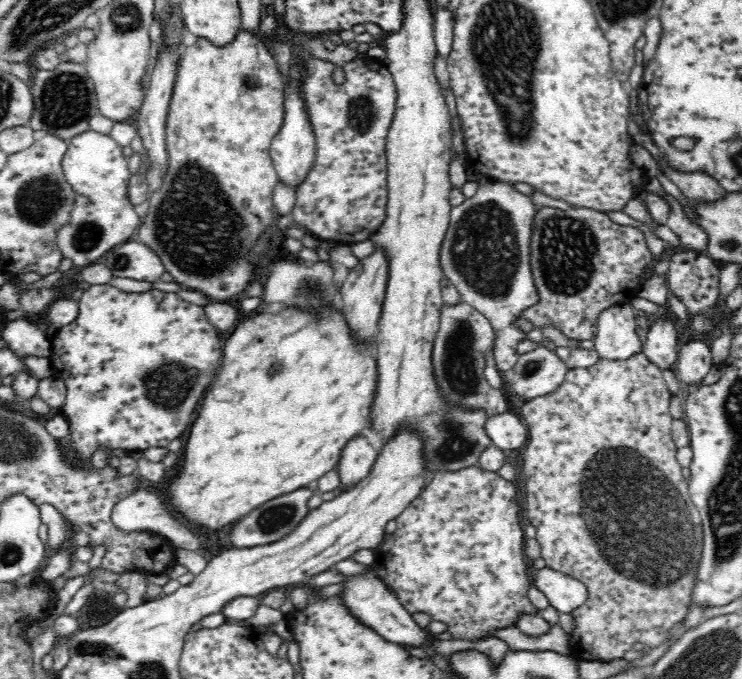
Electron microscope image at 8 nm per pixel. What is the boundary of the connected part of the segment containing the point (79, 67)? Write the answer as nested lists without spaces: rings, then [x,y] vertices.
[[[85,60],[79,63],[60,62],[54,70],[40,70],[33,67],[31,93],[34,97],[34,112],[30,126],[34,131],[43,130],[45,134],[56,135],[69,141],[88,132],[90,118],[101,114],[95,84],[87,71]]]

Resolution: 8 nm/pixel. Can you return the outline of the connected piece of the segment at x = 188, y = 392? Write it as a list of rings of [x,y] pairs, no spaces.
[[[108,284],[91,285],[82,293],[79,300],[79,313],[72,324],[57,329],[50,337],[53,376],[64,381],[67,388],[65,405],[60,408],[60,414],[64,415],[69,422],[69,436],[65,441],[66,447],[70,448],[78,460],[88,460],[98,448],[111,451],[115,448],[124,448],[132,454],[142,452],[146,448],[164,448],[170,442],[179,438],[190,428],[196,420],[199,404],[204,400],[204,390],[215,379],[222,364],[223,348],[218,337],[216,328],[208,322],[204,314],[204,307],[182,300],[178,293],[168,293],[159,289],[152,289],[143,293],[129,293]]]

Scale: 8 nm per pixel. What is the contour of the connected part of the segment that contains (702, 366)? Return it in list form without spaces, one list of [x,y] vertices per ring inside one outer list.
[[[702,340],[688,342],[679,348],[673,369],[682,384],[688,384],[691,388],[692,384],[702,381],[711,372],[714,367],[711,352],[710,346]]]

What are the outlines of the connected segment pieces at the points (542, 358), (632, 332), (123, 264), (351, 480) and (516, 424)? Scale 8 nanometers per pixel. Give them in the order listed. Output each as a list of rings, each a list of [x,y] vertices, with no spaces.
[[[540,347],[520,355],[518,364],[502,373],[502,378],[507,390],[524,401],[530,401],[555,392],[568,372],[567,364],[558,358],[555,351]]]
[[[614,305],[600,313],[594,349],[600,359],[627,360],[643,353],[642,340],[636,333],[636,310],[630,305]]]
[[[128,240],[116,245],[104,253],[100,261],[116,278],[155,282],[166,272],[162,259],[149,246],[138,240]]]
[[[358,435],[350,439],[343,448],[337,472],[341,484],[340,490],[350,490],[364,480],[374,467],[378,453],[366,438]]]
[[[512,413],[487,415],[484,430],[500,450],[516,450],[528,440],[528,429],[523,419]]]

